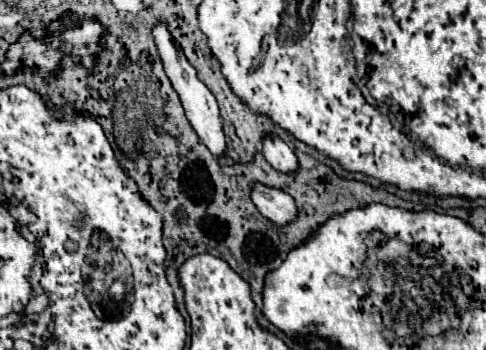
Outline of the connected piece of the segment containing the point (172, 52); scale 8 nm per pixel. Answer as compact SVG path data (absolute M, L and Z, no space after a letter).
M156 23L154 27L154 39L156 39L156 47L158 47L158 53L160 53L160 59L164 63L164 71L168 75L168 79L172 81L172 87L176 89L180 101L182 101L182 107L186 111L186 117L190 121L190 125L194 127L194 131L198 133L198 137L206 143L206 147L210 149L212 155L220 157L224 153L224 147L226 147L226 141L224 141L224 133L222 133L222 121L220 121L220 111L218 111L218 103L214 99L214 95L210 93L210 89L198 79L196 75L196 69L190 65L190 61L186 59L184 51L180 49L180 45L172 39L170 31L168 31L168 23Z

